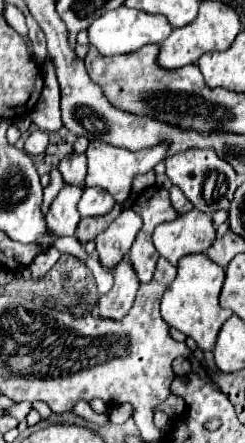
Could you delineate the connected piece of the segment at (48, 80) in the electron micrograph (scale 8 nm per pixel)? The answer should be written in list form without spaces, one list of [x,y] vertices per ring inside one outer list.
[[[52,60],[43,65],[43,77],[45,89],[29,117],[41,131],[59,131],[63,127],[63,121],[59,109],[59,83]]]

